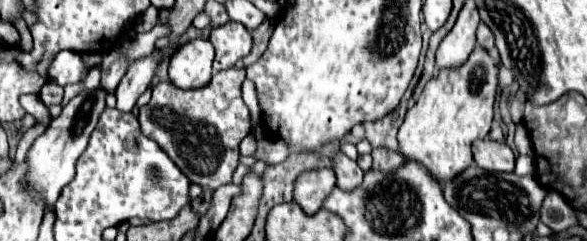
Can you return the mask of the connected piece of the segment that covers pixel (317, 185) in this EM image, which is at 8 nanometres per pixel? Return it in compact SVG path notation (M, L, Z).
M316 169L298 177L294 189L294 201L308 213L314 215L324 199L336 189L336 173L332 169Z

